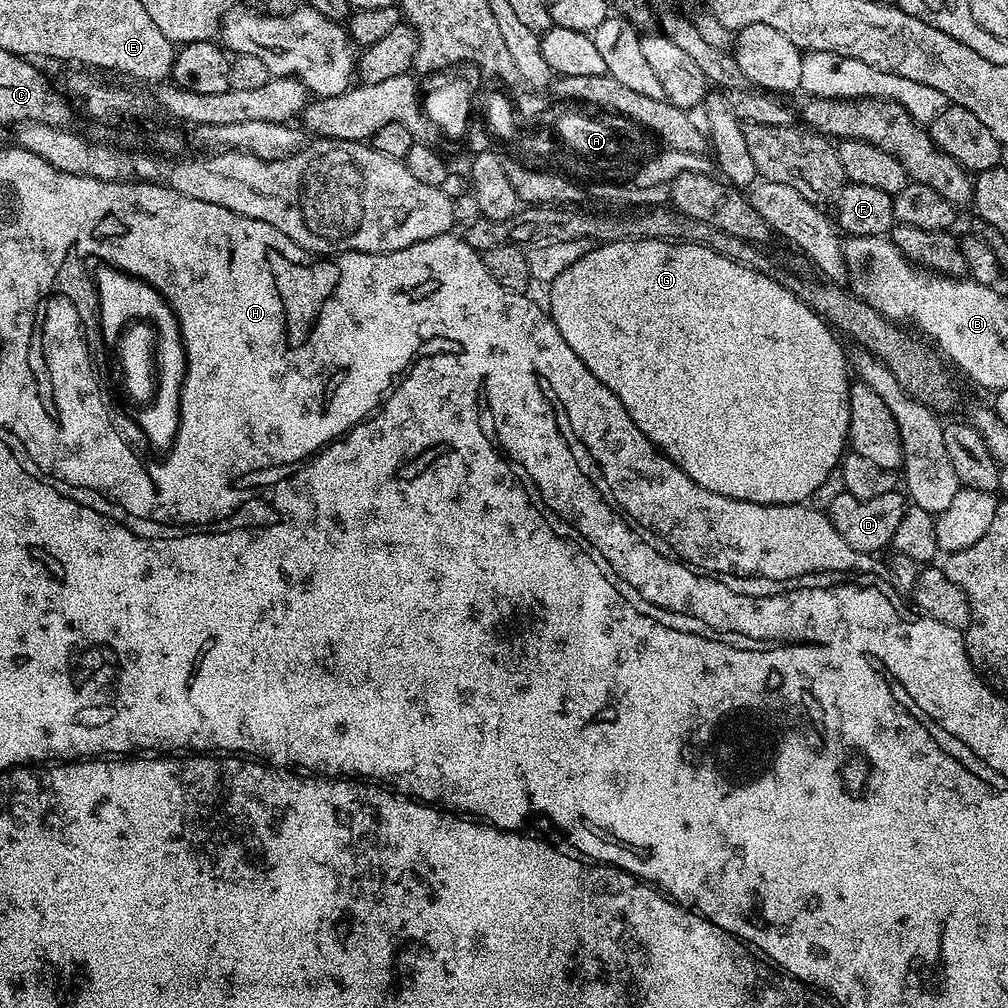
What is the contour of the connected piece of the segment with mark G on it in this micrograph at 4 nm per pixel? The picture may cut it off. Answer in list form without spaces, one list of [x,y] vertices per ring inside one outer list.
[[[619,240],[618,242],[597,243],[582,258],[578,258],[570,266],[566,266],[566,270],[562,270],[558,274],[558,278],[552,280],[547,292],[547,311],[558,326],[558,334],[562,334],[562,338],[566,338],[566,346],[570,346],[570,350],[574,350],[574,354],[578,354],[578,358],[582,358],[586,370],[590,370],[590,374],[594,374],[594,378],[598,378],[598,382],[602,382],[602,386],[606,386],[606,390],[614,393],[618,398],[618,402],[622,402],[622,406],[626,406],[626,414],[630,414],[630,418],[634,418],[638,430],[642,430],[642,434],[646,434],[646,438],[650,443],[655,448],[659,448],[668,459],[676,463],[689,478],[694,482],[698,482],[698,486],[702,486],[711,492],[722,494],[726,498],[745,500],[755,504],[804,504],[811,501],[814,490],[818,490],[818,486],[822,486],[822,482],[826,482],[828,475],[837,471],[838,465],[846,451],[846,445],[849,443],[850,402],[848,401],[848,390],[850,387],[850,364],[846,359],[846,352],[844,356],[844,348],[839,344],[841,341],[838,339],[837,333],[818,313],[810,310],[810,306],[806,306],[806,302],[802,302],[790,290],[786,290],[786,286],[782,286],[775,275],[767,276],[758,270],[742,266],[738,262],[718,254],[706,244],[673,242],[671,240]]]

